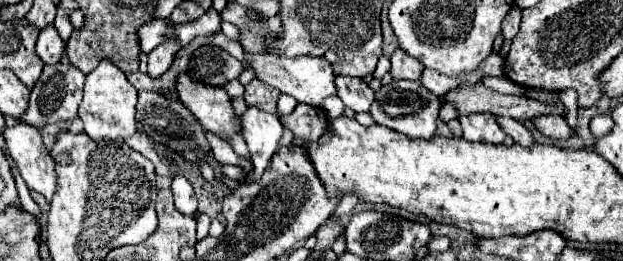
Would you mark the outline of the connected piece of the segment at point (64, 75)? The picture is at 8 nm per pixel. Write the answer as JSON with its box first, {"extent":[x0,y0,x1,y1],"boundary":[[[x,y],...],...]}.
{"extent":[19,62,85,130],"boundary":[[[59,62],[57,66],[45,66],[39,80],[37,80],[37,84],[35,84],[35,88],[31,90],[29,108],[19,120],[25,122],[25,124],[35,126],[39,130],[45,128],[47,124],[73,120],[77,116],[77,108],[79,108],[79,102],[81,102],[83,82],[85,82],[85,76],[73,64]]]}

